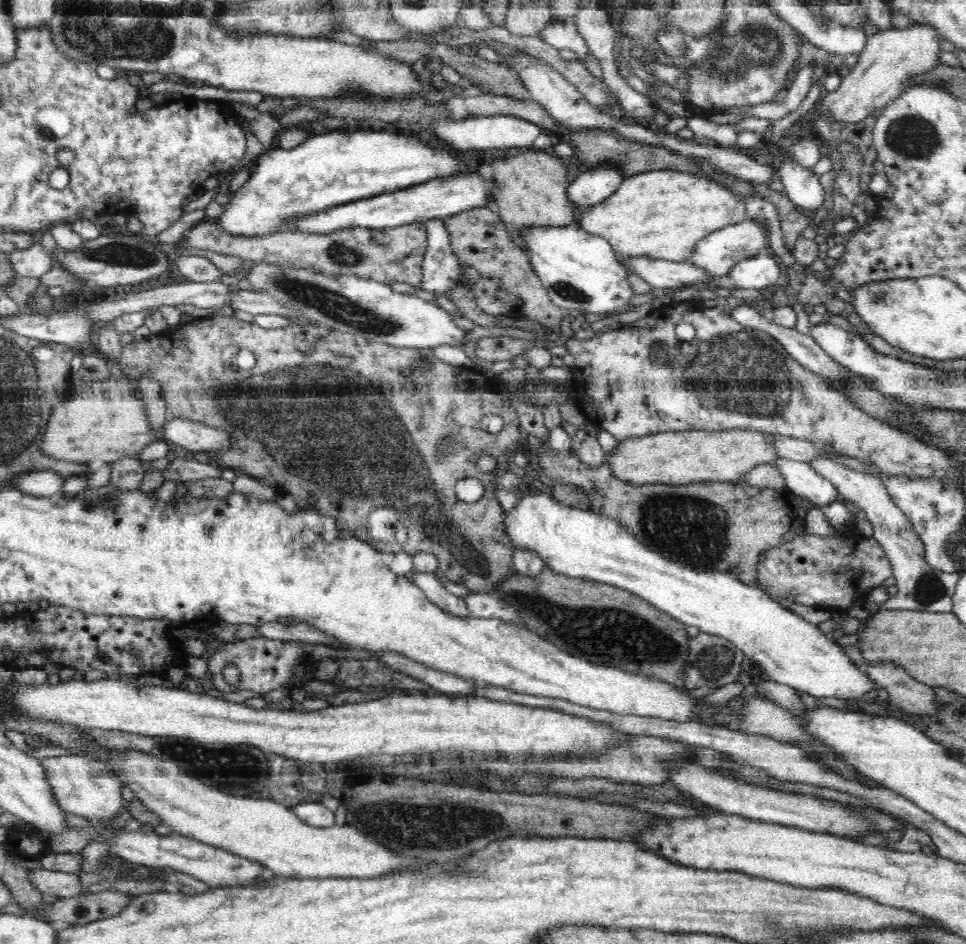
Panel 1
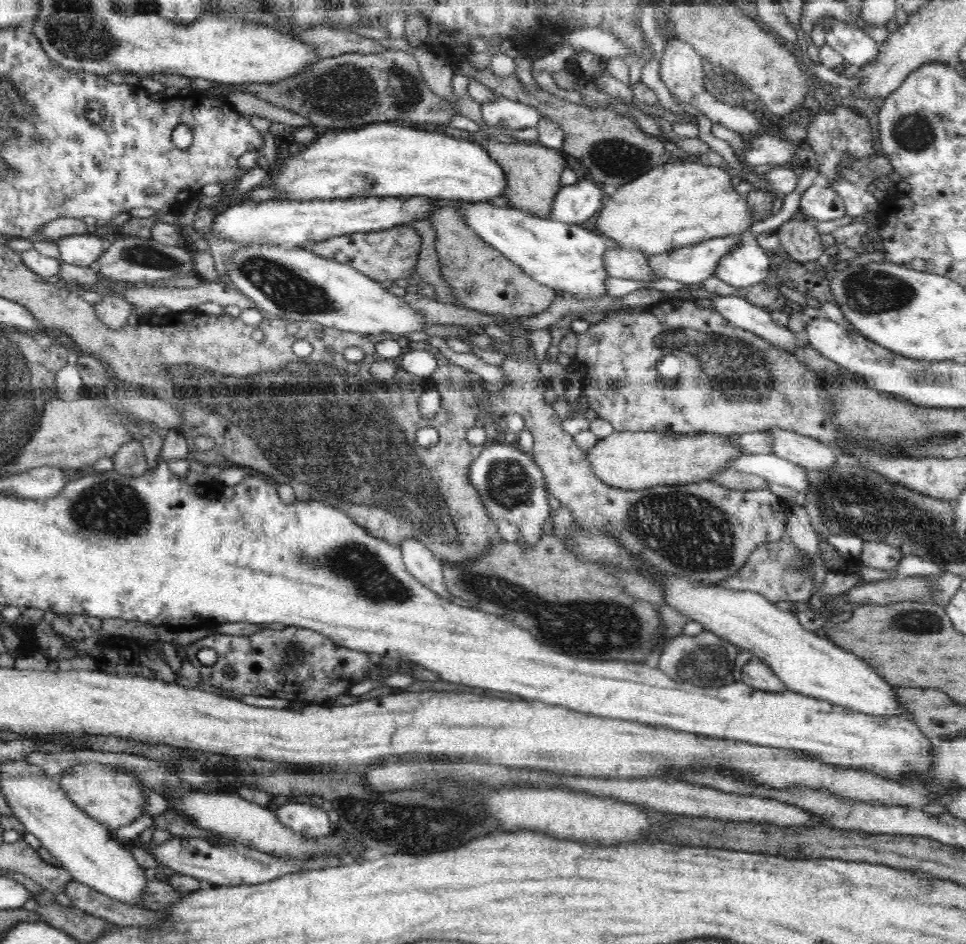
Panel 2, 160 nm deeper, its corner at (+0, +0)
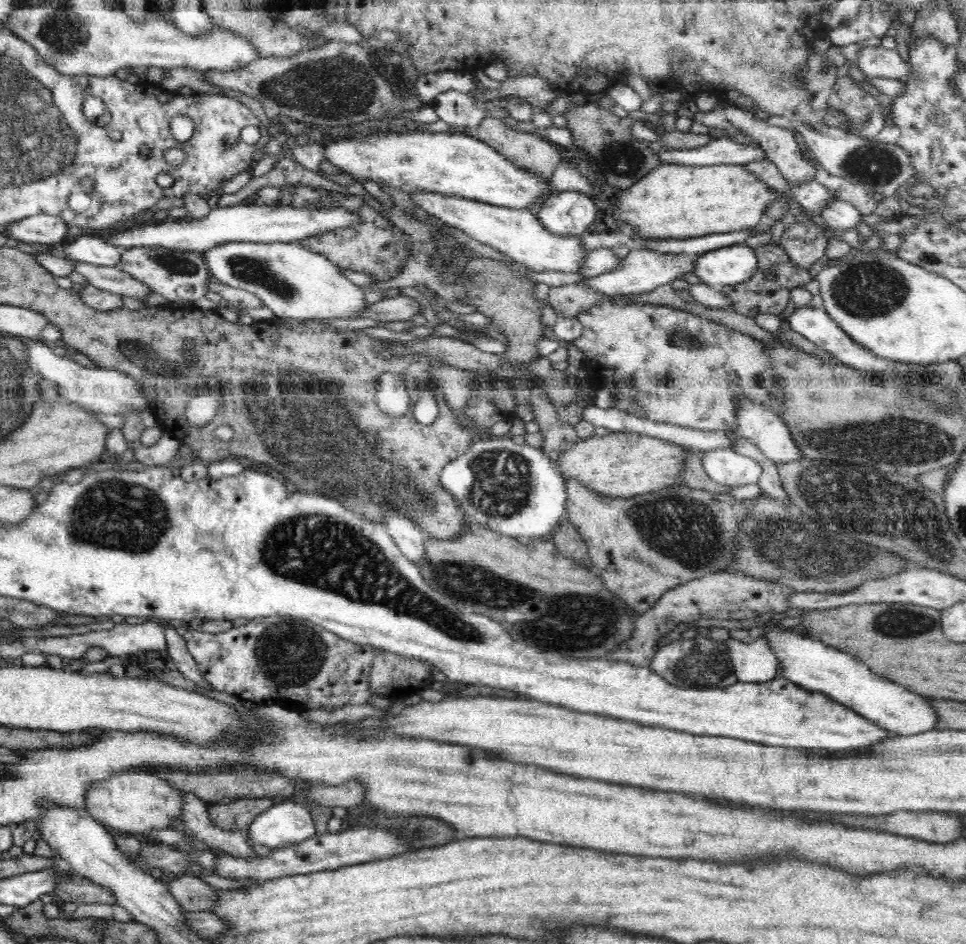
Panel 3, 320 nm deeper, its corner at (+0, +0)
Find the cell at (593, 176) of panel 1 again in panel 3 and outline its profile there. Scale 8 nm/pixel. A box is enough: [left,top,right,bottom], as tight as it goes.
[537,190,597,236]

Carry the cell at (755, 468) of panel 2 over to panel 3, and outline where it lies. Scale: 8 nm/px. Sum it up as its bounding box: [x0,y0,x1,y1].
[701,447,764,488]

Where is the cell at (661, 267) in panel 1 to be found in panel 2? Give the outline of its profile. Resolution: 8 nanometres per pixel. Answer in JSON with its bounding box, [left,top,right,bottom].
[604,246,654,281]

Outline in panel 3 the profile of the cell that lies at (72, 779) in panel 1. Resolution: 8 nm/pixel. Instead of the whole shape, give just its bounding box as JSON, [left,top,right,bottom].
[86,771,183,840]

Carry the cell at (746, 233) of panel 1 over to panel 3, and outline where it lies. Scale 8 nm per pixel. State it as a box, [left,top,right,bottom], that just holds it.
[581,248,698,296]

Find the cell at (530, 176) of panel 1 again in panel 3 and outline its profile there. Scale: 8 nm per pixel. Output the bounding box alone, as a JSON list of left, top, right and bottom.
[474,114,563,179]

